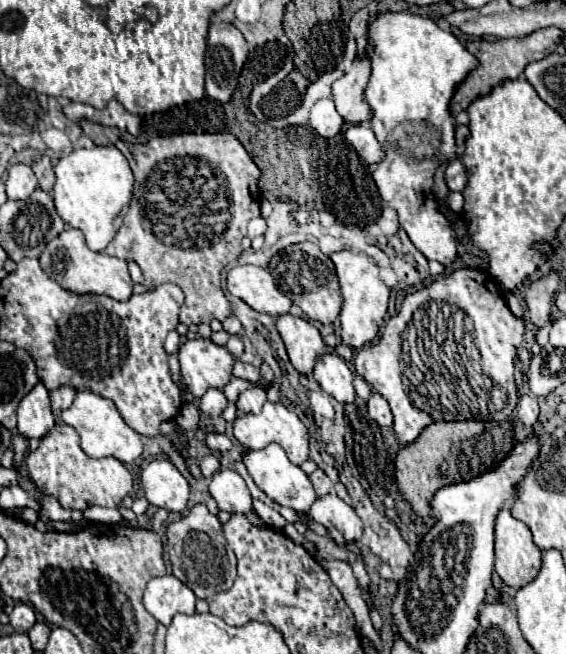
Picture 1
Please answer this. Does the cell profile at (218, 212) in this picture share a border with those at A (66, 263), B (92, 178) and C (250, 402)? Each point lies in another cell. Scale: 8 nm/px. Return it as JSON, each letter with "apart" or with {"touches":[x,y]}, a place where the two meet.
{"A":{"touches":[115,256]},"B":{"touches":[131,195]},"C":"apart"}

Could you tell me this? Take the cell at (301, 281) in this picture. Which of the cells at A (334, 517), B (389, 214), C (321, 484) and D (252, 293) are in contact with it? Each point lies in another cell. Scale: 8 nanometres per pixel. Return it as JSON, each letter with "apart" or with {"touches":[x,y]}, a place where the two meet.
{"A":"apart","B":"apart","C":"apart","D":{"touches":[277,286]}}

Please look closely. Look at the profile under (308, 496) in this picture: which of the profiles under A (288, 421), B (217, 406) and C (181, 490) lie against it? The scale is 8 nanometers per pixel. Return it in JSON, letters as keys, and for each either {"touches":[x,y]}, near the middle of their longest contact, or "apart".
{"A":{"touches":[281,448]},"B":"apart","C":"apart"}

